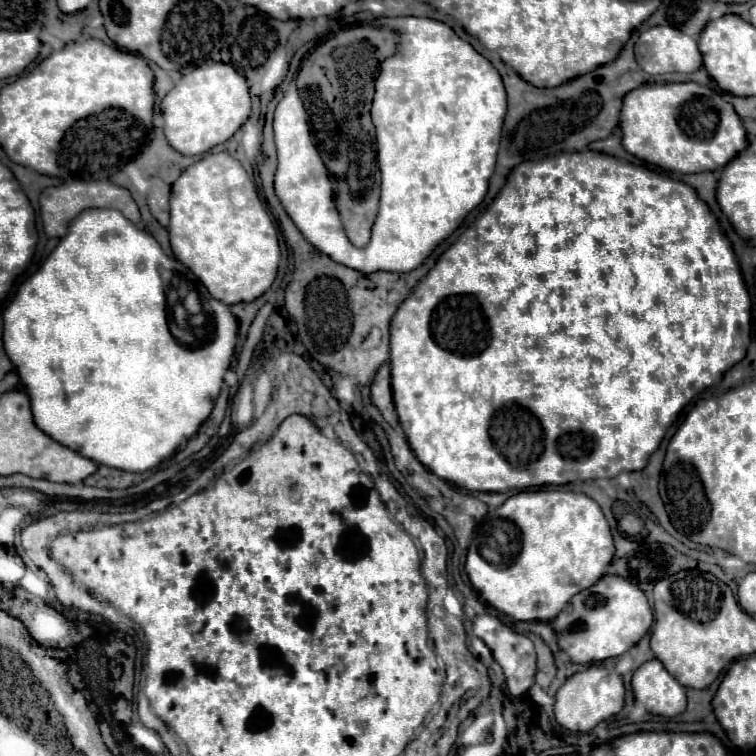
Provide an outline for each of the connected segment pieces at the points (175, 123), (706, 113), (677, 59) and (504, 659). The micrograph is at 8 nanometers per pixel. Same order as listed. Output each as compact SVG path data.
M205 63L181 77L181 81L161 101L165 119L163 133L169 145L181 155L199 155L225 143L249 117L251 99L245 77L231 65Z
M651 83L629 91L621 107L623 149L641 161L679 173L703 173L725 167L747 145L745 129L733 105L699 83Z
M669 25L649 27L635 41L635 59L645 73L693 73L703 61L697 41Z
M479 615L473 621L473 633L485 641L485 645L491 649L495 661L501 665L505 679L507 679L507 689L513 697L523 695L533 683L535 683L535 667L537 667L537 657L535 657L535 647L531 639L527 639L521 633L511 631L507 625L503 625L497 617L493 615Z

